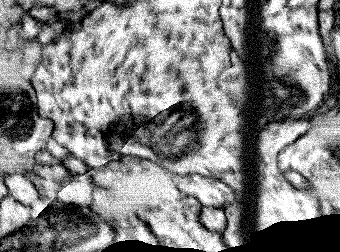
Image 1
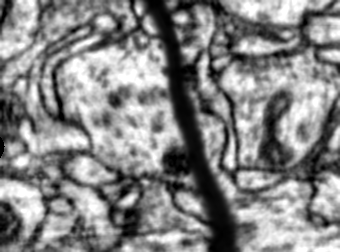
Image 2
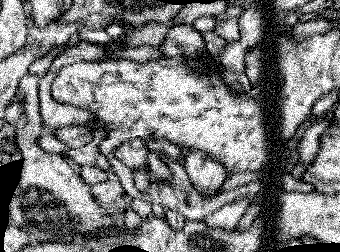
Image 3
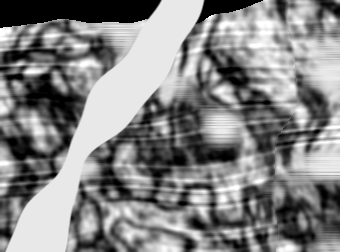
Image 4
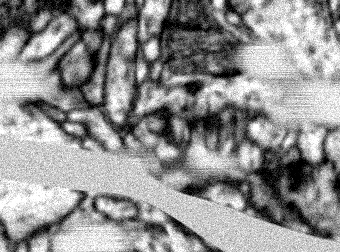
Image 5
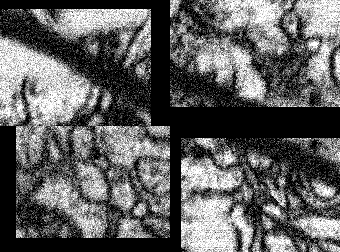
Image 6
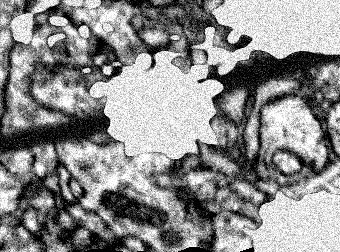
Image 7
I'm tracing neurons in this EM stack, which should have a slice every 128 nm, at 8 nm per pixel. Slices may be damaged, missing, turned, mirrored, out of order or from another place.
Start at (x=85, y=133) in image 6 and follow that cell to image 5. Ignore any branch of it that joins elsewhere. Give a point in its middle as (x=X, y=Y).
(x=74, y=128)

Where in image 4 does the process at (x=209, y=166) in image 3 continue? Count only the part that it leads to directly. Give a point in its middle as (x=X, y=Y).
(x=131, y=170)

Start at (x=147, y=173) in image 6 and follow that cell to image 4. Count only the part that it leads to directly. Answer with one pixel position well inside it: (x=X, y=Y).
(x=157, y=246)

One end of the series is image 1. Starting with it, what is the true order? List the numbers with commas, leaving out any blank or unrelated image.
1, 2, 3, 7, 6, 4, 5

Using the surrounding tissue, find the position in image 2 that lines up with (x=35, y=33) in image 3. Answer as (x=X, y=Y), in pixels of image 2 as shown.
(x=48, y=25)

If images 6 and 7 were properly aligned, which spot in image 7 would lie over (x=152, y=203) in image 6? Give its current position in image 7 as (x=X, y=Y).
(x=89, y=193)

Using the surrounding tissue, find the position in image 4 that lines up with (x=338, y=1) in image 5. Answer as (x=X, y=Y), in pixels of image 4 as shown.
(x=334, y=24)

